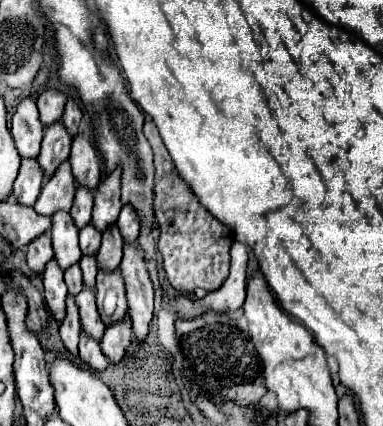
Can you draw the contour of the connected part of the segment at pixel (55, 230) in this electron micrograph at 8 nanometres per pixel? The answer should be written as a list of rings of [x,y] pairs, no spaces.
[[[56,212],[52,216],[52,248],[54,248],[54,260],[62,270],[76,264],[82,254],[78,248],[78,228],[74,228],[74,222],[70,220],[68,212]]]

